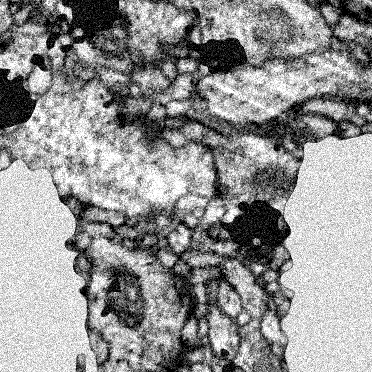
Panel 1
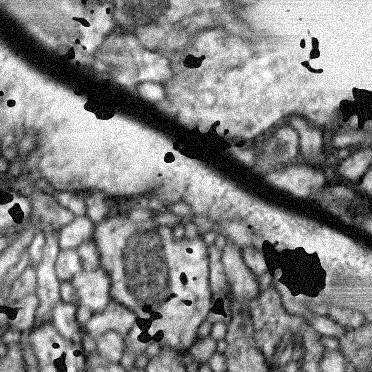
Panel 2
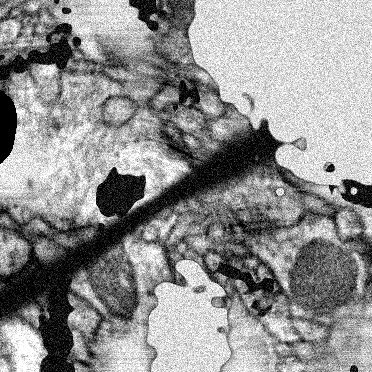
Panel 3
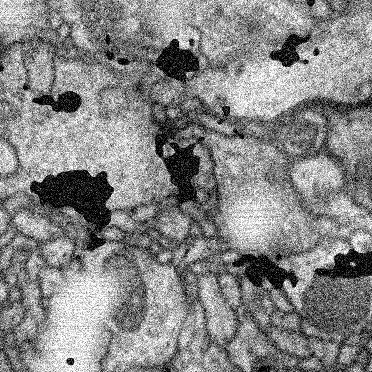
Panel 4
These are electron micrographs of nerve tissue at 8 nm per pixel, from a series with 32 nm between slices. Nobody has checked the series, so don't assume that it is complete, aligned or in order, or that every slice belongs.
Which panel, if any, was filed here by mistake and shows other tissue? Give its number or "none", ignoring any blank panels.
none

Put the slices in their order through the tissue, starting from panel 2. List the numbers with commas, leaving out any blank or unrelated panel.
2, 3, 4, 1

